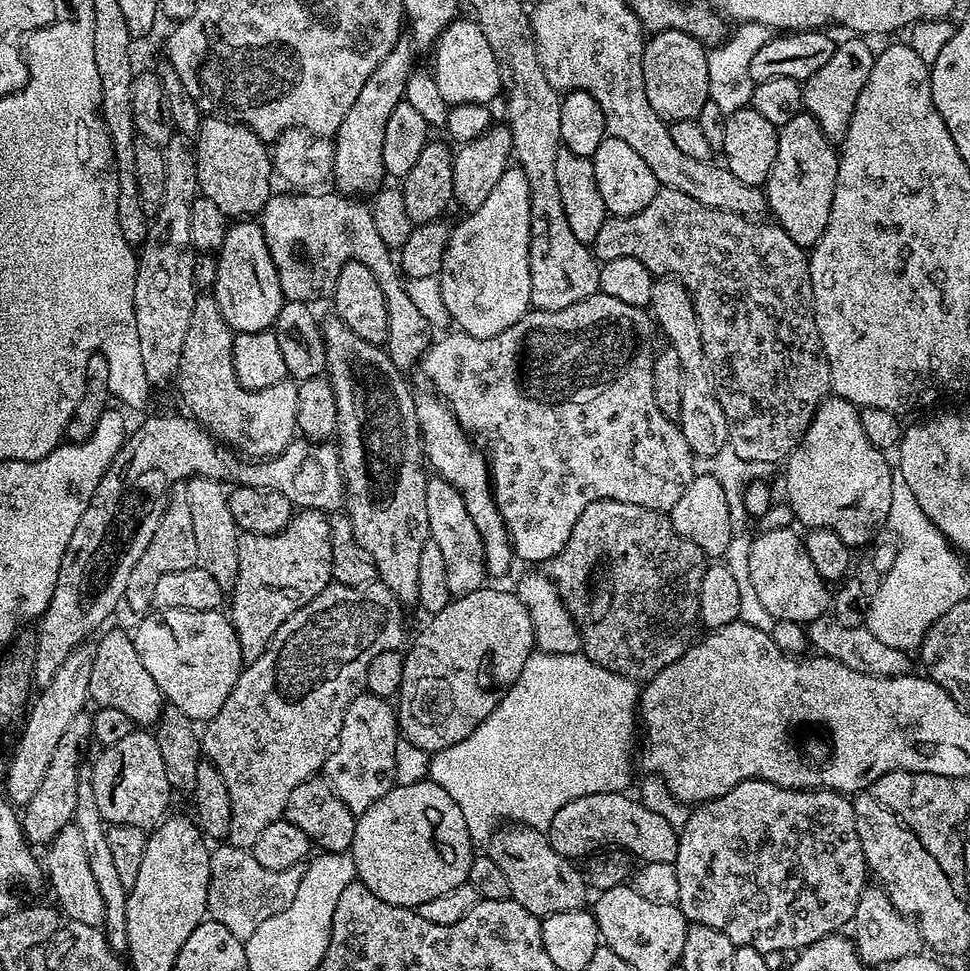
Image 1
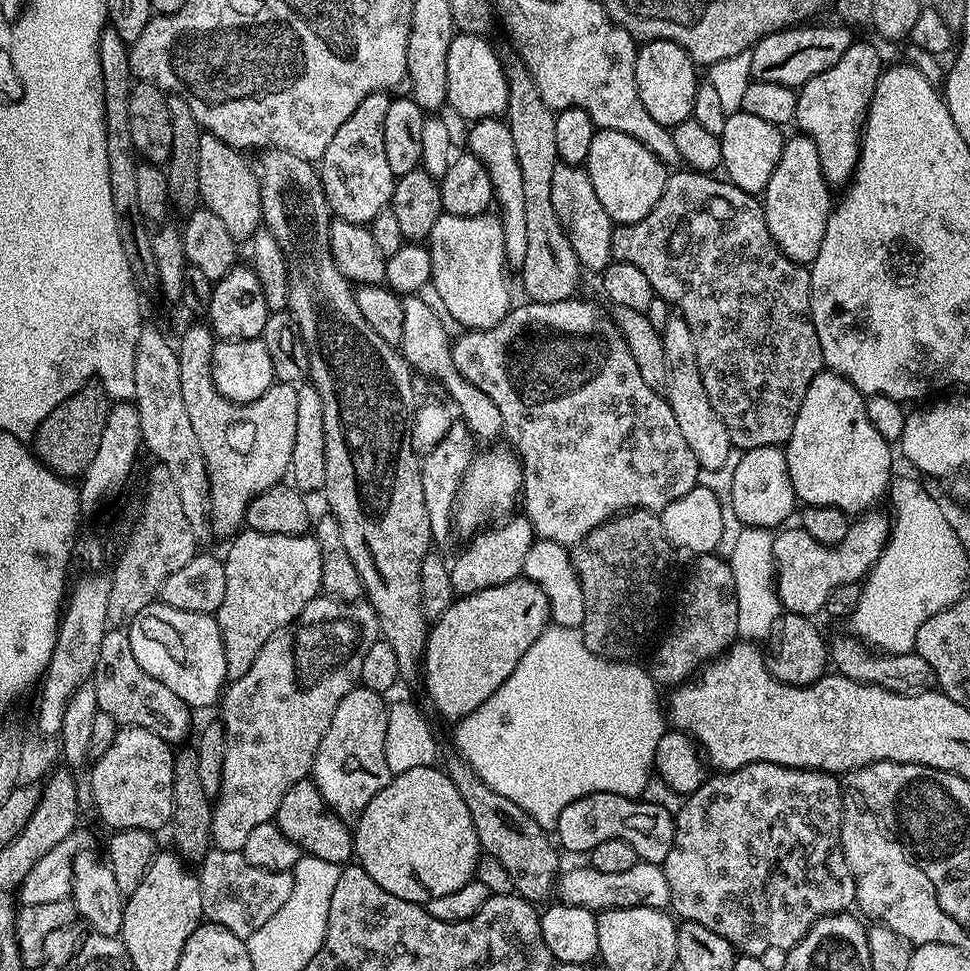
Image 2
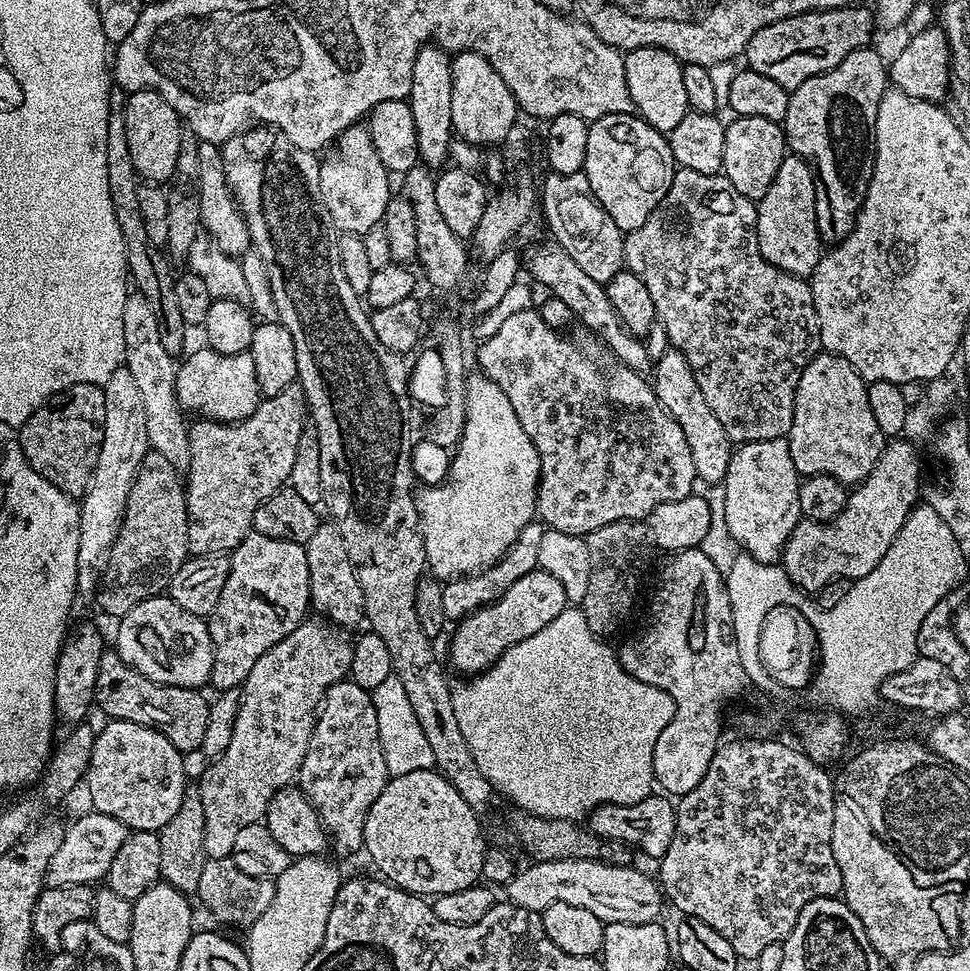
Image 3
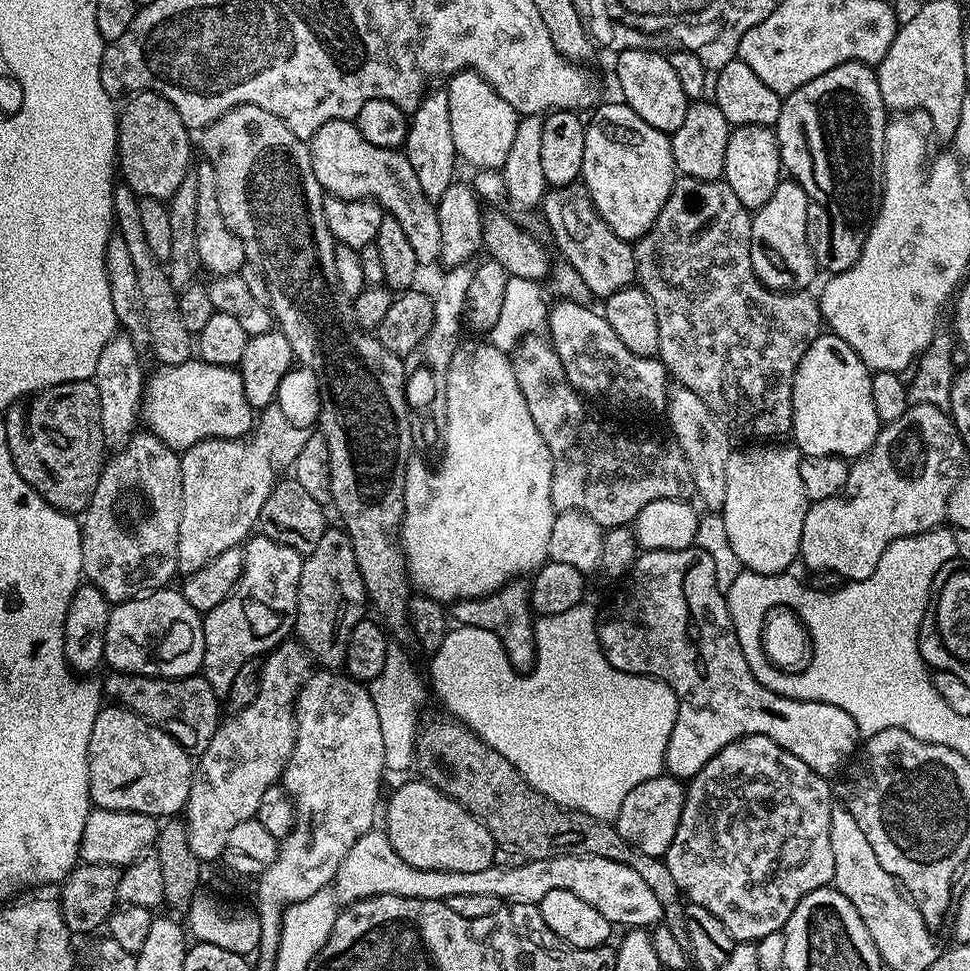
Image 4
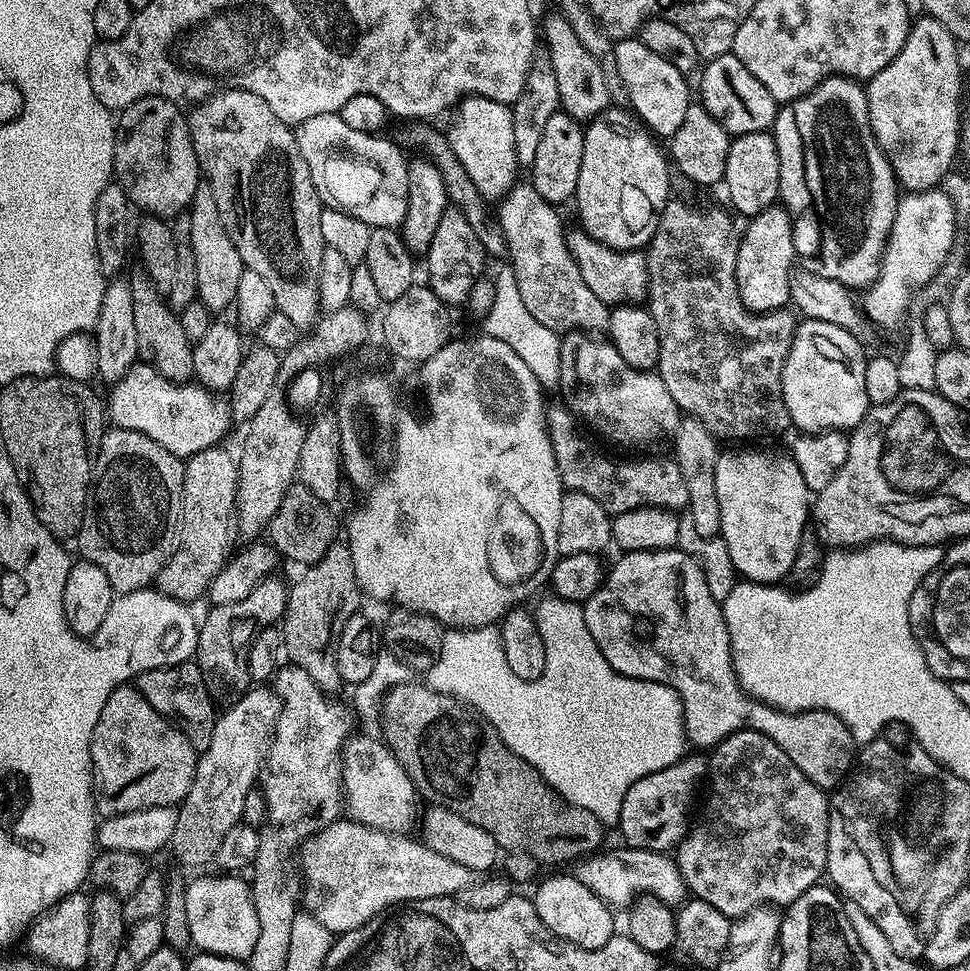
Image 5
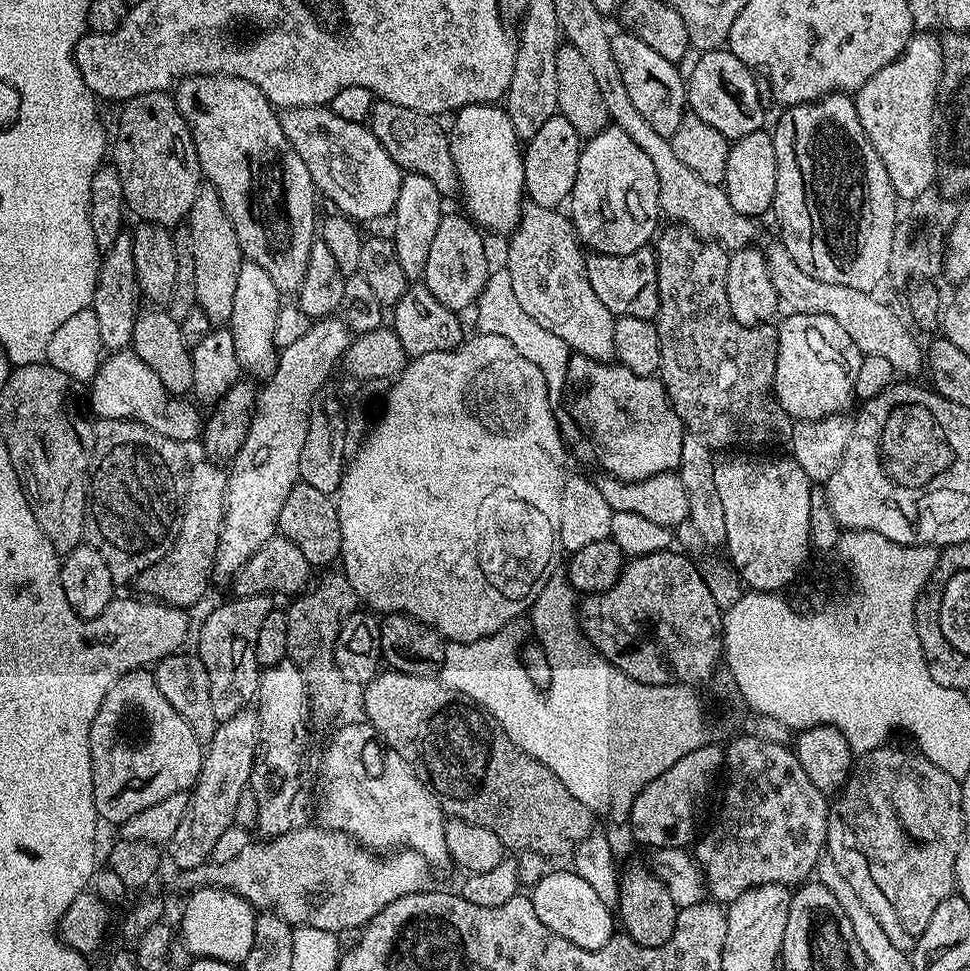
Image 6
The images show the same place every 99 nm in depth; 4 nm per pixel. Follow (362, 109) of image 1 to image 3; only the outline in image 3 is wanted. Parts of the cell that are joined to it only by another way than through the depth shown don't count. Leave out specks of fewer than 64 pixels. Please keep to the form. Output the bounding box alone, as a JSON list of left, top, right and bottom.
[320,123,394,237]

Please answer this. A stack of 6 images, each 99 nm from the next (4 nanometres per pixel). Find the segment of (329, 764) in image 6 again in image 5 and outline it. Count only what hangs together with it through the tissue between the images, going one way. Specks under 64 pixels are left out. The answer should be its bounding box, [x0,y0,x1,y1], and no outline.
[344,734,418,833]

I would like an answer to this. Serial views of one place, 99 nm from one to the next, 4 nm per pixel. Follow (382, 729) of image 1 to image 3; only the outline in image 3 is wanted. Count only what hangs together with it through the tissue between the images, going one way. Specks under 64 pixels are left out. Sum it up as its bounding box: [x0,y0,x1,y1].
[298,678,389,856]

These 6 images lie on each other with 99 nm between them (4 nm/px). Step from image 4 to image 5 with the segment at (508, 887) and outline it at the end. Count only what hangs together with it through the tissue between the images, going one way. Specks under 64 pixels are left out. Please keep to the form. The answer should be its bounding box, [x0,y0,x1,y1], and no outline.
[302,818,689,934]

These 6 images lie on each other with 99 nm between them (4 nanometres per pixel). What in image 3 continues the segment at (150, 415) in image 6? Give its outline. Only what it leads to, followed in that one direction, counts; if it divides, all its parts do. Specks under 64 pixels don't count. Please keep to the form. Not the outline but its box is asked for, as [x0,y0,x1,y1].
[176,346,262,424]

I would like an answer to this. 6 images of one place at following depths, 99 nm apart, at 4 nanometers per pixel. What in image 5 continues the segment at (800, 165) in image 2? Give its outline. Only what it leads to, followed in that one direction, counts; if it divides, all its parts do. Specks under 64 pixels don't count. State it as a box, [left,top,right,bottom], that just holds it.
[736,206,798,312]

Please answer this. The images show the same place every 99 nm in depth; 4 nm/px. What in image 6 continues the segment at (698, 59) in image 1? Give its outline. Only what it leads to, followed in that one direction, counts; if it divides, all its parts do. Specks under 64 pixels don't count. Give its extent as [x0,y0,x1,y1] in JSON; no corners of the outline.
[612,30,686,138]

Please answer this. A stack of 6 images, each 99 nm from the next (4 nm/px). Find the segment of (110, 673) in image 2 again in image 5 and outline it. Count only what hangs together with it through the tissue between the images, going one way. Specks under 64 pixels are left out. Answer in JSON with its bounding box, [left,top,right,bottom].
[134,662,218,753]

